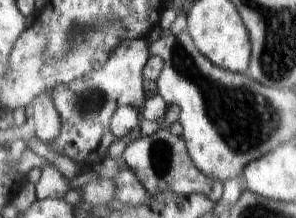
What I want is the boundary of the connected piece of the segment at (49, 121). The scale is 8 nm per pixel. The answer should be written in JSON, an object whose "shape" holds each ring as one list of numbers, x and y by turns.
{"shape":[[41,93,31,103,31,117,35,123,36,135,46,145,50,144,62,130,62,120,52,102,50,94]]}

